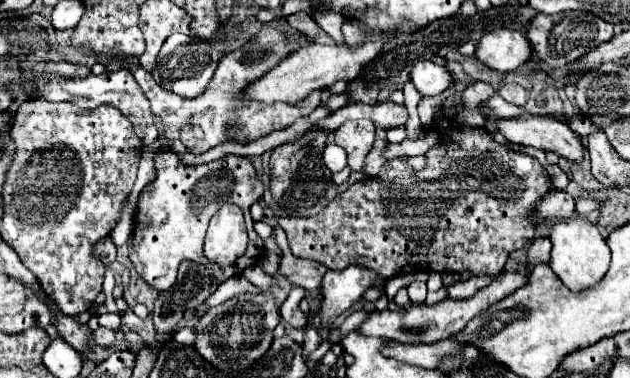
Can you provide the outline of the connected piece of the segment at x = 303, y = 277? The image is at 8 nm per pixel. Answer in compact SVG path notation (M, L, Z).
M277 226L275 240L281 250L281 276L285 276L289 282L303 286L305 290L317 290L321 286L321 278L327 272L327 268L313 260L299 260L291 254L285 232Z

